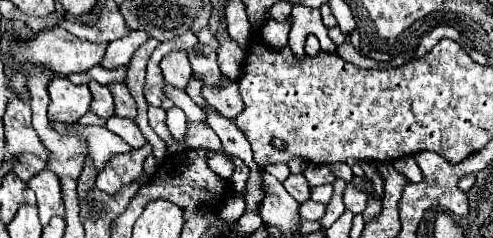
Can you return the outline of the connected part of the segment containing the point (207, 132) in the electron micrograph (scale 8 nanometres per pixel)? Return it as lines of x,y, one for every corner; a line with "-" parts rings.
188,122
186,140
182,142
182,146
184,148
200,148
200,146
204,146
204,148
210,148
210,150
222,154
222,156
226,154
220,138
216,136
216,132
212,128
208,128
208,126
196,126
192,122

